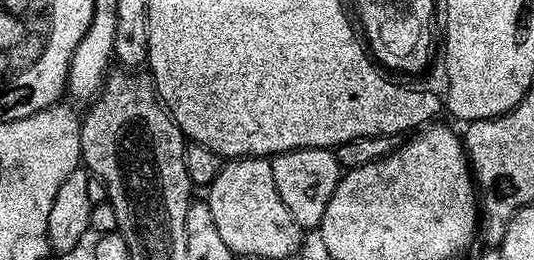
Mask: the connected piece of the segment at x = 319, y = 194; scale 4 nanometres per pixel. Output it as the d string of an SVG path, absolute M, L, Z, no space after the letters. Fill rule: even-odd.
M298 148L282 152L271 160L271 169L277 194L281 194L285 210L293 214L293 222L305 230L318 229L325 206L329 206L329 198L333 198L333 190L337 190L339 185L341 169L334 151L330 148Z

